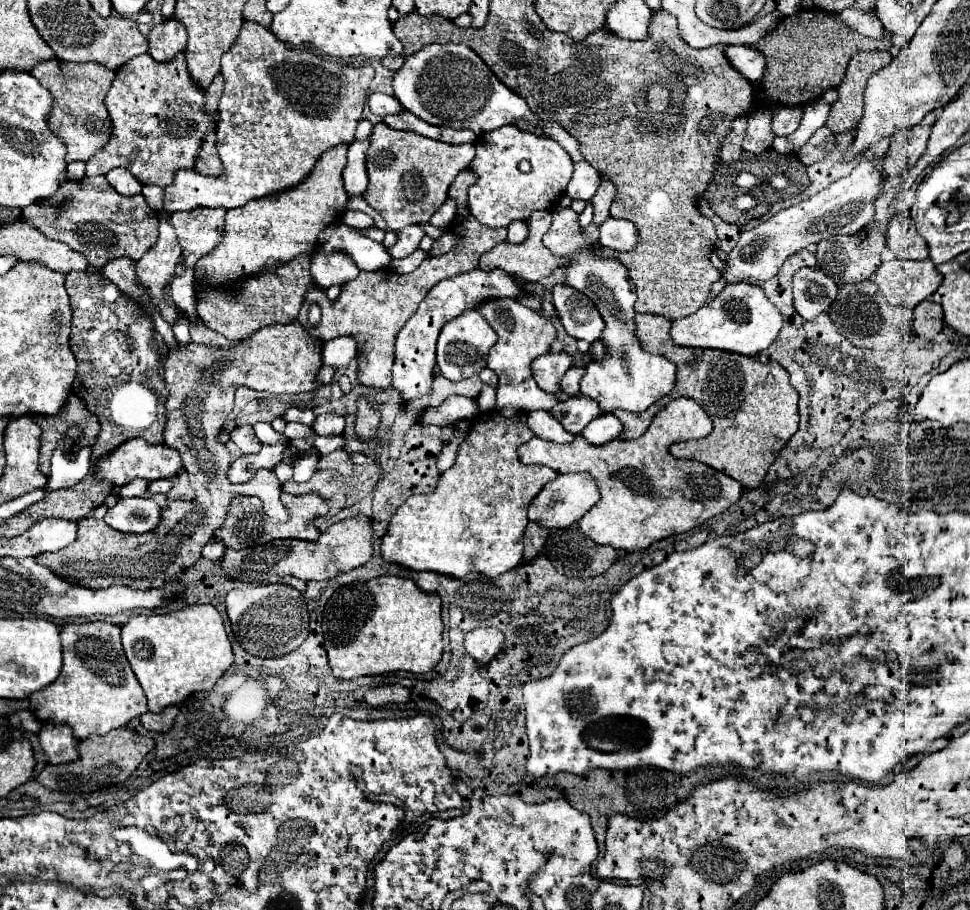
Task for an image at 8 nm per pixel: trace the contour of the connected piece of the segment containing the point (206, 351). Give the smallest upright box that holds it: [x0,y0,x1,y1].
[36,322,322,590]

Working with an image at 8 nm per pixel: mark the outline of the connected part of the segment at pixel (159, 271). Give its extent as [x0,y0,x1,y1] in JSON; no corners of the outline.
[136,212,182,324]

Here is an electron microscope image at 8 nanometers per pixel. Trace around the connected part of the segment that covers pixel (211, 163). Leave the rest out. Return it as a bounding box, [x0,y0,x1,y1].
[196,132,224,176]

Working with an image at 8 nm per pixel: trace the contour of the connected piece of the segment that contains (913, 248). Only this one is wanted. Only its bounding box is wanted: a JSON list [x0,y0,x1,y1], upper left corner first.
[886,214,928,260]

